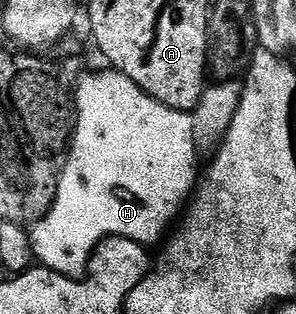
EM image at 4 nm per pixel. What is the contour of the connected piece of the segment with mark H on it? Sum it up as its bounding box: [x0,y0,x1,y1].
[30,70,199,280]

